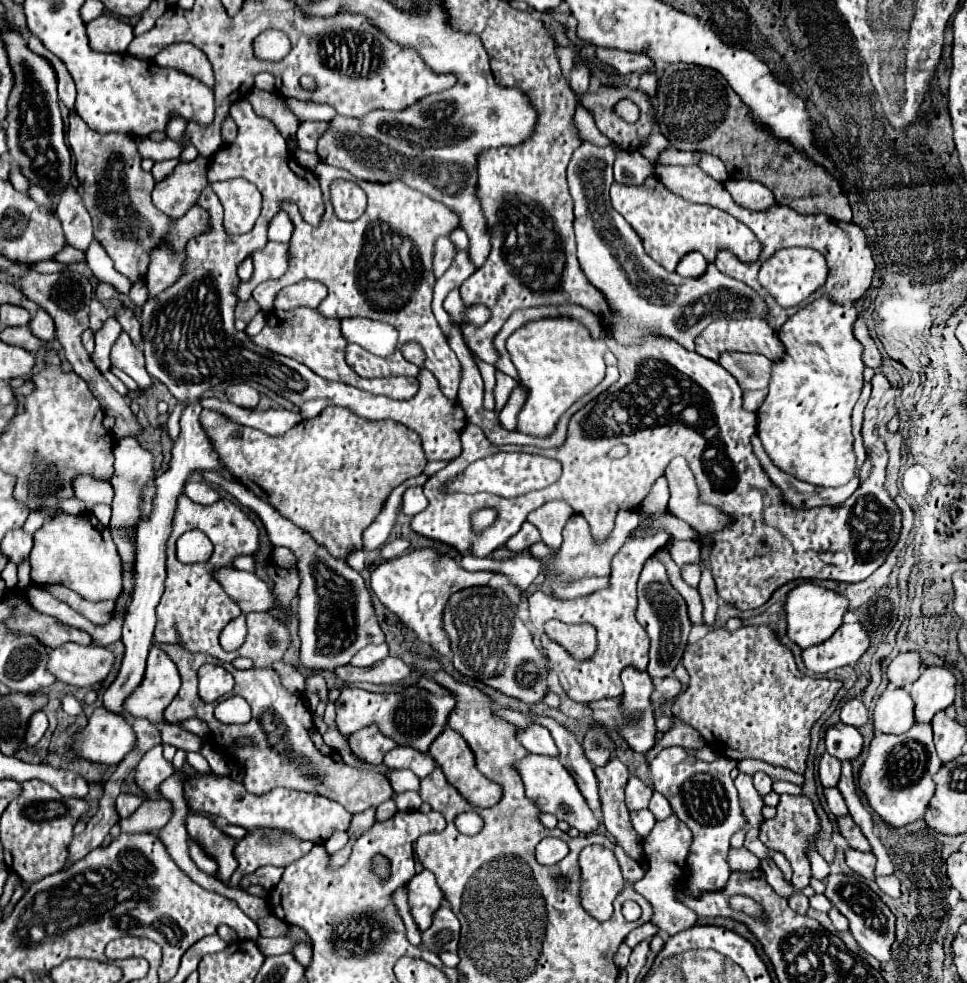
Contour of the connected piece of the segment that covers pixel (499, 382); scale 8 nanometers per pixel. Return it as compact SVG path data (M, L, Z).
M496 371L496 385L494 389L494 397L495 397L495 415L497 417L499 416L499 411L504 407L505 403L507 402L507 399L509 398L509 395L511 394L511 391L515 389L519 385L517 381L515 381L510 376L500 372Z

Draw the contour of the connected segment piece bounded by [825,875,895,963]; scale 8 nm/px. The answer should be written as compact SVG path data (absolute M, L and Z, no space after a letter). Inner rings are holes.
M829 875L825 897L849 919L849 931L853 933L855 941L861 949L865 949L869 955L873 955L877 961L885 963L891 959L891 945L895 941L895 915L889 911L889 907L879 899L875 891L867 887L857 877L851 875Z

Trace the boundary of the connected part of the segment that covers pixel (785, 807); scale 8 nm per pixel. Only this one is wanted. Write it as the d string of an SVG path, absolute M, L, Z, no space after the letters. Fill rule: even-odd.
M789 794L780 795L779 805L777 805L777 815L773 819L765 819L759 827L759 839L775 851L781 851L791 867L793 867L793 885L797 891L805 889L811 881L811 867L809 867L809 857L807 857L807 849L815 847L815 839L817 833L821 831L821 823L819 817L813 809L811 800L804 796L792 796Z

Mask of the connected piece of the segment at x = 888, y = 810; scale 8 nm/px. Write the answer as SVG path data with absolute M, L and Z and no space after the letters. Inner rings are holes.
M915 723L901 735L877 733L859 773L859 789L867 795L869 805L881 815L883 821L891 827L903 827L923 817L935 793L933 775L941 765L943 763L937 757L929 723Z

